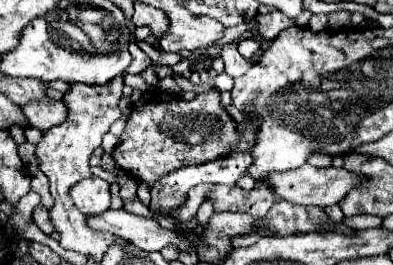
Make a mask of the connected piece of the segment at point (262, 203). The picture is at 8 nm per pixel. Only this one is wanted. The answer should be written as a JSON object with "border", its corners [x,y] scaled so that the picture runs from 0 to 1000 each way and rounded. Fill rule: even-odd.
{"border":[[[649,694],[639,725],[603,702],[552,702],[532,725],[532,755],[542,755],[547,800],[623,800],[664,823],[705,762],[705,740],[684,732],[674,694]]]}

